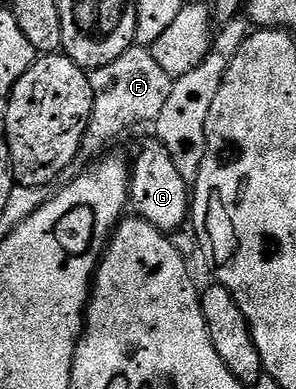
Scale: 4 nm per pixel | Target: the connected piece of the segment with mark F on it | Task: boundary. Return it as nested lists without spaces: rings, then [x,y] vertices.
[[[134,44],[127,49],[117,60],[110,64],[100,66],[96,70],[89,71],[91,92],[95,96],[90,120],[84,133],[79,152],[74,160],[61,174],[63,181],[69,182],[78,177],[85,167],[94,162],[102,151],[116,136],[136,124],[155,123],[155,120],[167,97],[170,96],[170,88],[173,79],[158,65],[151,49]]]

